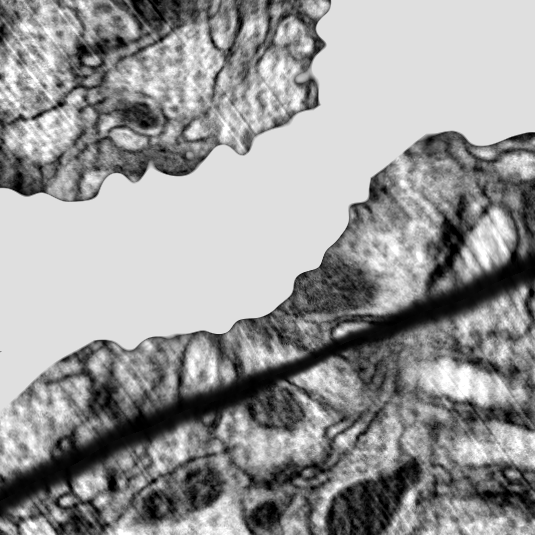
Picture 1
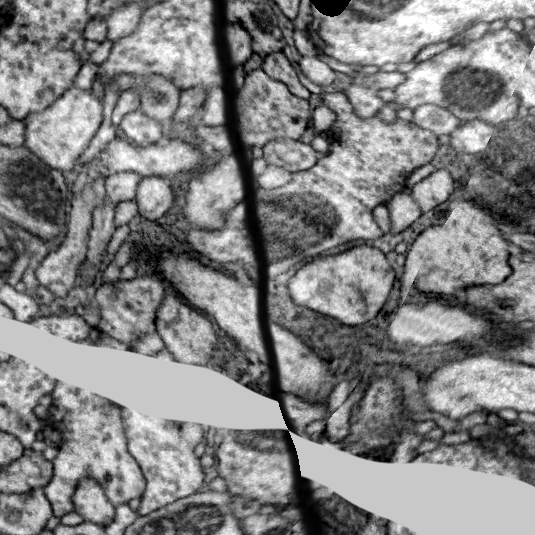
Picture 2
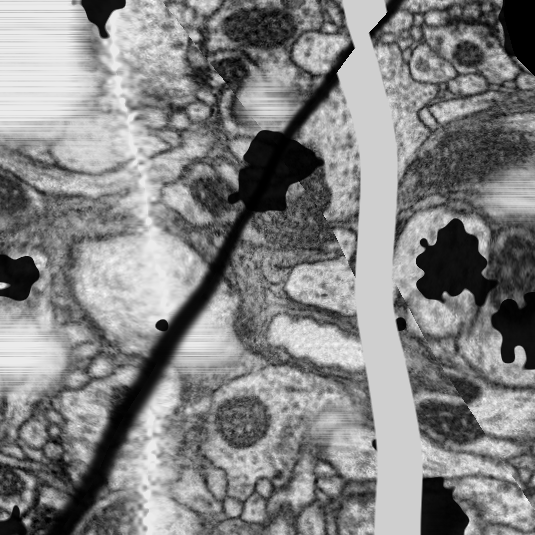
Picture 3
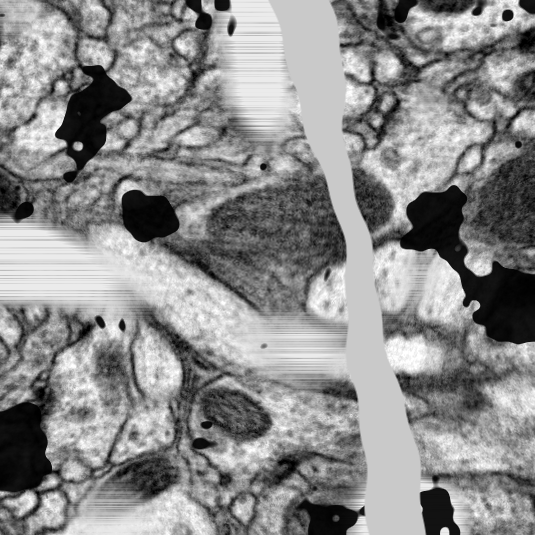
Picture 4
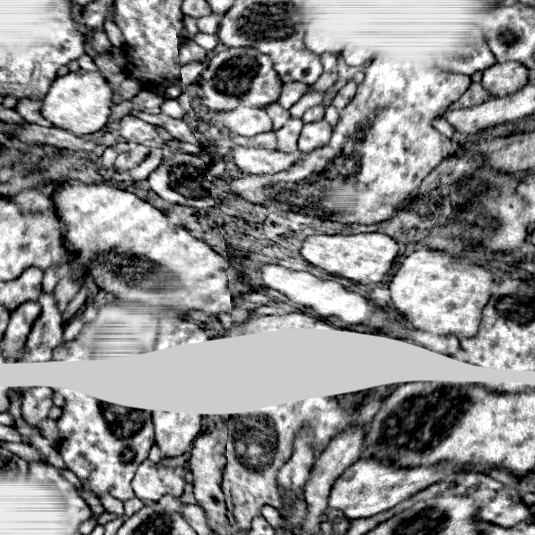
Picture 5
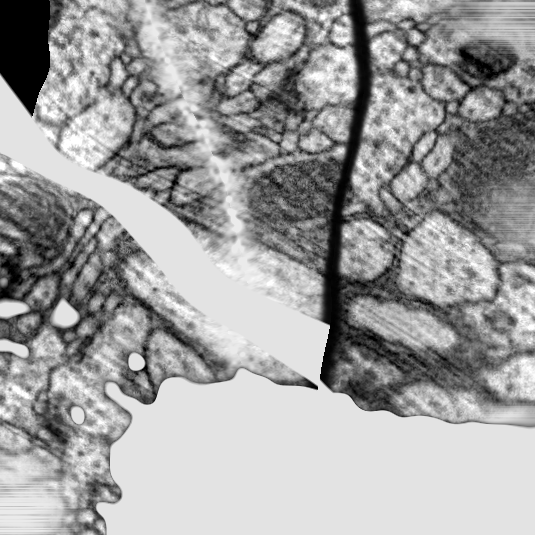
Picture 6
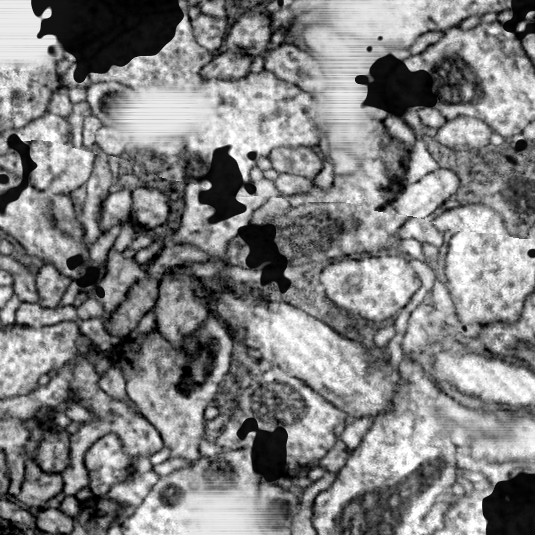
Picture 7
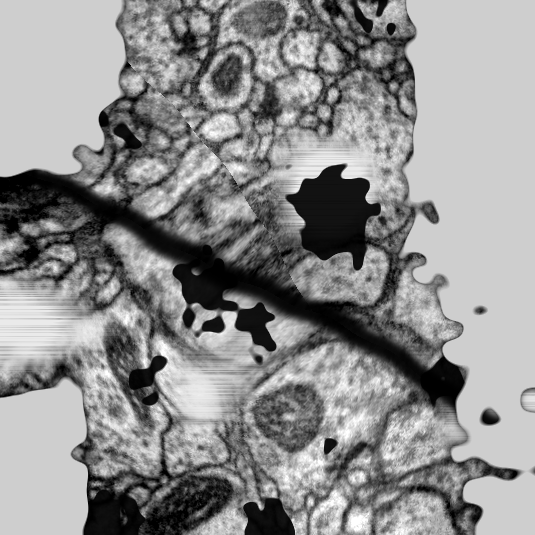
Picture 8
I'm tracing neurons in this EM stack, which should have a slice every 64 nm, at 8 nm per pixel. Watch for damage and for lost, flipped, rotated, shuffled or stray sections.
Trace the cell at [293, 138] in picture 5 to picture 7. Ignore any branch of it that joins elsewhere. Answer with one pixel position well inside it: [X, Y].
[288, 184]

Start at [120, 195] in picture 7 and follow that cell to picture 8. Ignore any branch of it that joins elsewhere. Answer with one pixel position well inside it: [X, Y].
[203, 160]

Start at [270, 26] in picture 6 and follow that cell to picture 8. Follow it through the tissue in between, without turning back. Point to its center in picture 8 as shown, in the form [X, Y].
[229, 83]

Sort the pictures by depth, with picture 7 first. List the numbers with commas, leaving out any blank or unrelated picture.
7, 1, 2, 6, 4, 8, 3, 5

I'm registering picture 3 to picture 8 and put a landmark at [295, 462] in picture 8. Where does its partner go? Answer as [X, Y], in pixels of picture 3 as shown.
[248, 453]

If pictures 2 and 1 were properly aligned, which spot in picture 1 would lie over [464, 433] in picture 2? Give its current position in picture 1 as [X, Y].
[471, 486]

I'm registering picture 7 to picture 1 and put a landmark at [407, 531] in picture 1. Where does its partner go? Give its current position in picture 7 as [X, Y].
[420, 533]

